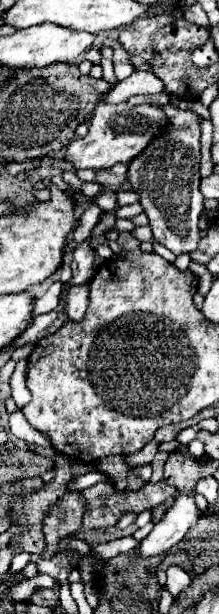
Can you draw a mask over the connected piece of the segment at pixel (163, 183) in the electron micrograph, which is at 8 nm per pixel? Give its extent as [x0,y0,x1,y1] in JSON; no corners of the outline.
[127,106,203,254]

